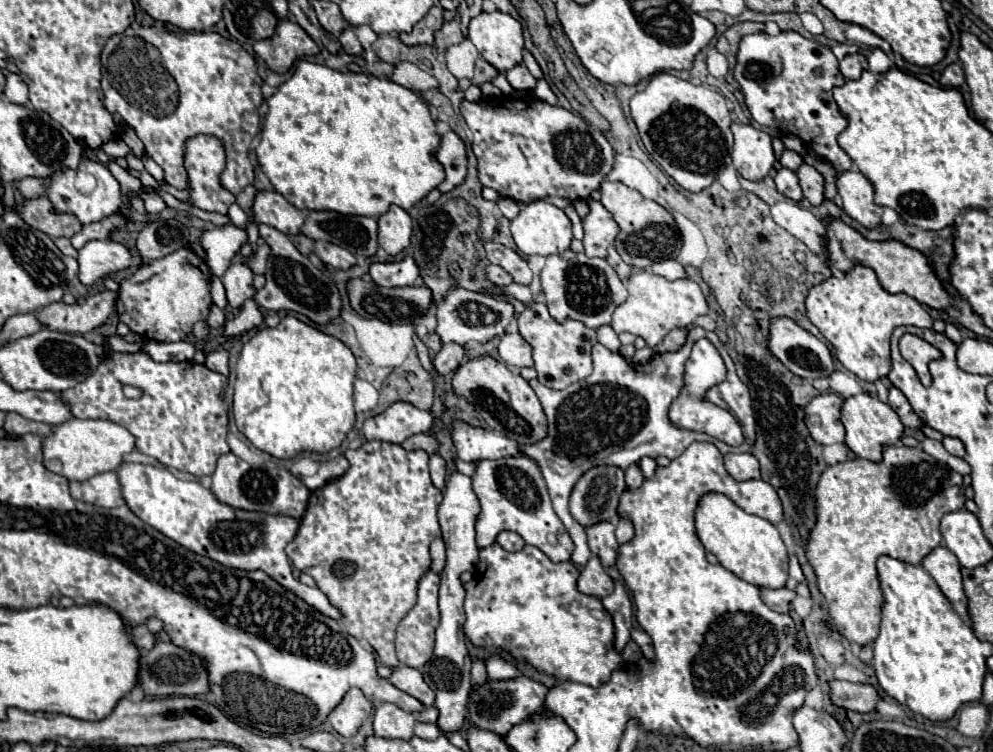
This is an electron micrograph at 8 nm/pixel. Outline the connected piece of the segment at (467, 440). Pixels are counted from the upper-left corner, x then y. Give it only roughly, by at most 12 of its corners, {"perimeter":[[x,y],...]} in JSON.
{"perimeter":[[463,421],[451,431],[463,461],[521,455],[505,435]]}

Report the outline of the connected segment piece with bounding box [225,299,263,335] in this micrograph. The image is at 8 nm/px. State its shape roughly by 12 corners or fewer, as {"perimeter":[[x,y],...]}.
{"perimeter":[[253,299],[225,323],[225,335],[239,335],[261,325],[263,315]]}

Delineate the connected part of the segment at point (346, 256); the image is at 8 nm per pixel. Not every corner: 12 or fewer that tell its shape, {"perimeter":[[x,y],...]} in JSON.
{"perimeter":[[317,241],[314,253],[325,265],[349,269],[355,257],[347,249]]}

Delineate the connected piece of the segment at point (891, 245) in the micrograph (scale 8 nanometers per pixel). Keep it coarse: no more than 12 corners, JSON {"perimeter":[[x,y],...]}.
{"perimeter":[[839,219],[827,247],[839,271],[865,265],[889,293],[955,307],[929,257],[897,239],[869,241]]}

